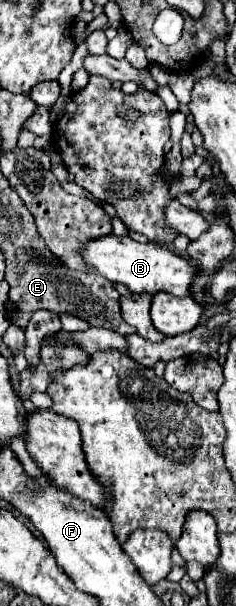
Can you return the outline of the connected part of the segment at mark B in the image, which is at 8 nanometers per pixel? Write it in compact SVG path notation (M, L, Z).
M99 236L97 240L87 240L85 246L81 246L81 258L85 266L97 274L105 276L105 280L121 282L135 294L157 294L161 290L173 294L173 296L189 296L189 286L195 276L195 266L189 264L183 256L171 252L169 248L161 248L155 244L139 244L131 240L129 236Z

